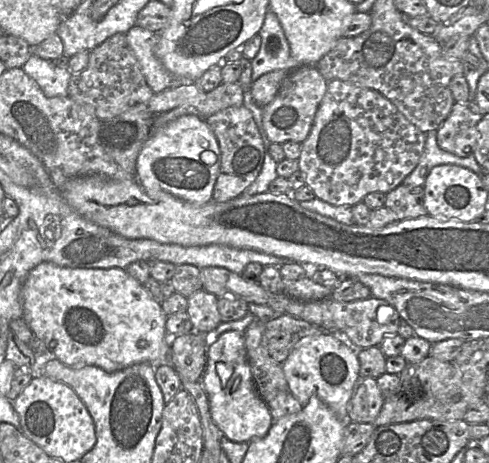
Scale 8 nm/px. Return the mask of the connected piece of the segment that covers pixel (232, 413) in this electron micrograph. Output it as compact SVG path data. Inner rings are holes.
M227 331L211 343L200 383L208 398L212 420L224 437L234 442L250 443L267 435L274 419L256 390L243 332Z

